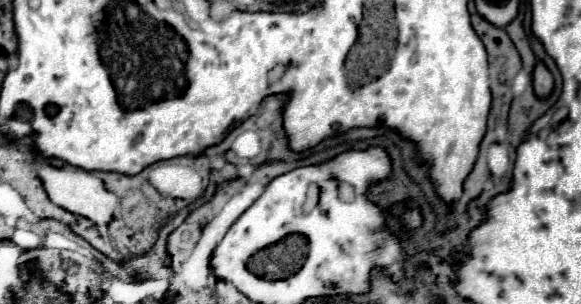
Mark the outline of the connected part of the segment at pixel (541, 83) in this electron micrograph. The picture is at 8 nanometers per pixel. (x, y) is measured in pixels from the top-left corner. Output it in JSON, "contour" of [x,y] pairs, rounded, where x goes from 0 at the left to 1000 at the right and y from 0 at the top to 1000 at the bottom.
{"contour":[[[923,204],[919,217],[919,296],[926,316],[943,316],[950,303],[950,283],[954,283],[954,257],[947,243],[947,230],[940,224],[936,204]]]}

